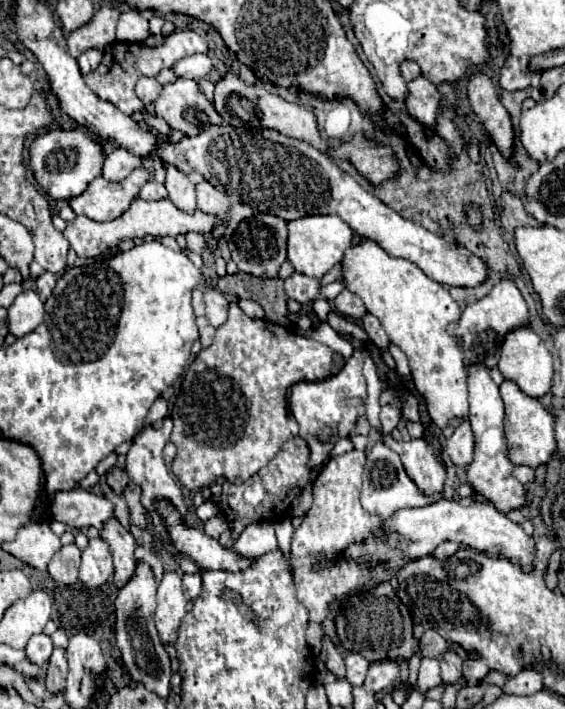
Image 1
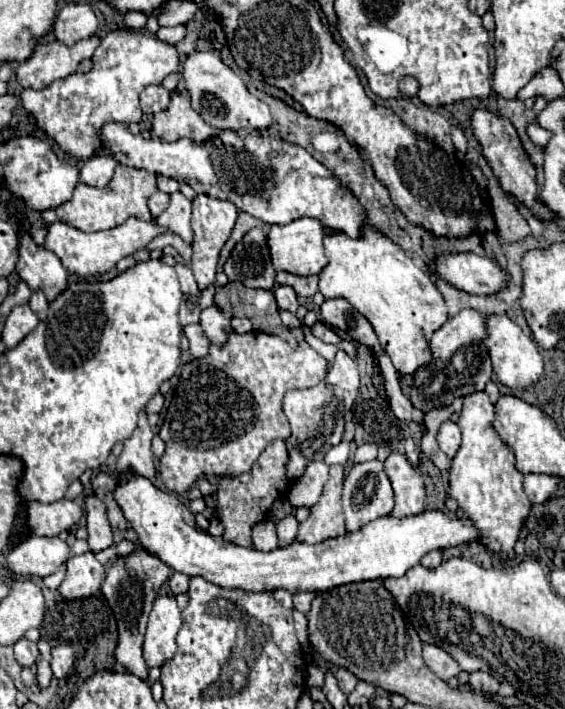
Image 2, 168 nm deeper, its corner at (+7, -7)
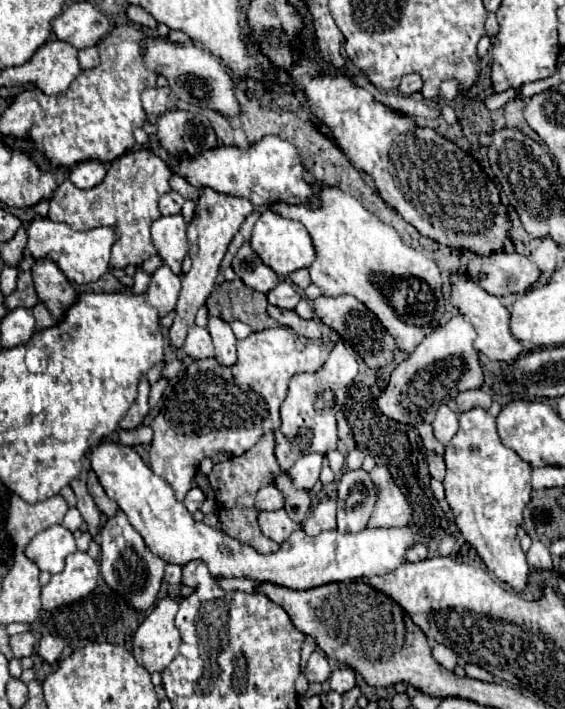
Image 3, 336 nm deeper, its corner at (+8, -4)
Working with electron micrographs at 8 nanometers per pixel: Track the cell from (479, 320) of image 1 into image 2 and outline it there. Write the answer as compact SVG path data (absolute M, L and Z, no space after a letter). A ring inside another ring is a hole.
M471 308L461 310L457 316L449 318L429 340L431 360L425 368L419 368L409 384L411 404L421 412L431 412L435 408L445 408L457 396L469 392L485 390L485 384L491 378L491 360L485 356L485 318Z

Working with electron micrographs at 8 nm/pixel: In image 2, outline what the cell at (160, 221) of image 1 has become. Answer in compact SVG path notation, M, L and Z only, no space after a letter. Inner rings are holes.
M129 218L127 222L123 222L121 226L109 228L109 230L101 230L101 232L93 232L93 234L85 234L77 228L71 228L63 222L53 222L47 226L47 236L45 236L45 248L55 252L59 256L59 260L63 262L63 266L77 276L101 276L105 272L109 272L111 268L115 268L115 264L129 256L135 254L137 250L141 250L143 246L147 246L155 236L167 232L167 228L161 228L157 224L151 222L141 222L137 218Z

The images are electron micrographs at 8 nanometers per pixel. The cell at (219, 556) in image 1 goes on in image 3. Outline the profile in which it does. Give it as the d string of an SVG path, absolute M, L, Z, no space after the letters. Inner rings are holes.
M106 441L90 451L90 461L106 495L128 515L132 527L142 535L154 555L166 563L182 567L196 559L204 561L216 579L246 577L296 591L312 589L334 581L354 581L390 573L406 561L406 551L414 545L414 531L410 525L390 529L368 527L360 533L324 531L318 537L308 537L302 529L298 529L280 545L276 553L262 555L250 545L232 539L224 531L194 521L186 505L174 497L172 487L164 479L156 477L132 447Z

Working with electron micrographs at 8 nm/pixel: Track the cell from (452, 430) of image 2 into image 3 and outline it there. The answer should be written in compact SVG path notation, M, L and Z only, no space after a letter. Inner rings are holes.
M442 405L436 413L436 419L432 421L432 427L434 427L434 437L442 445L448 445L458 431L458 415L448 405Z

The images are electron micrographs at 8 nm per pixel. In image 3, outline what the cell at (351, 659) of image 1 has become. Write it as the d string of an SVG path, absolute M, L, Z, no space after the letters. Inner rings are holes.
M340 667L330 675L330 687L336 693L346 693L356 685L356 673L350 667Z

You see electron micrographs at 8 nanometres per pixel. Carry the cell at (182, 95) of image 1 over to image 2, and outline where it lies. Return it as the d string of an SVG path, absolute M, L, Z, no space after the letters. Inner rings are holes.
M173 94L169 108L153 116L153 132L163 142L175 142L179 138L205 142L217 134L217 130L205 124L201 116L191 108L187 94Z

